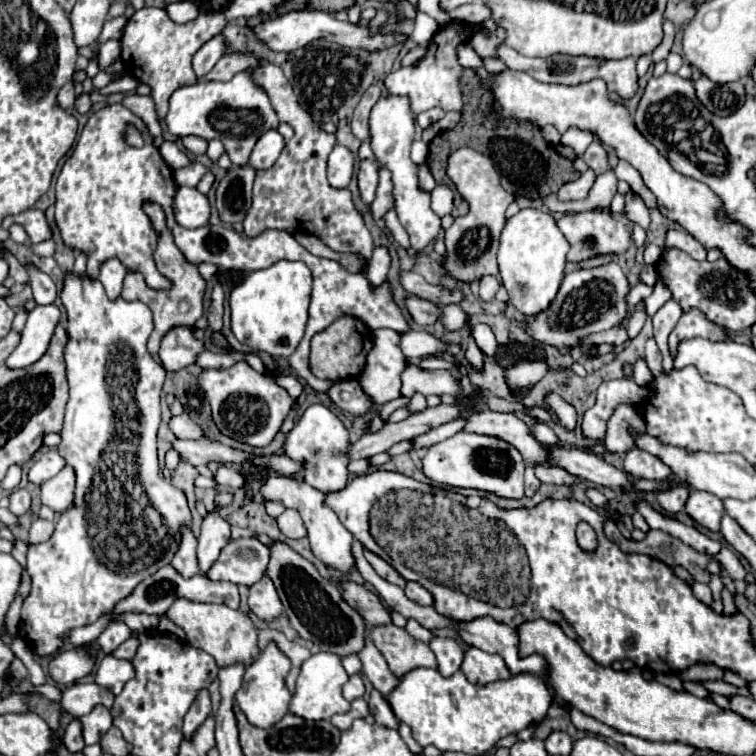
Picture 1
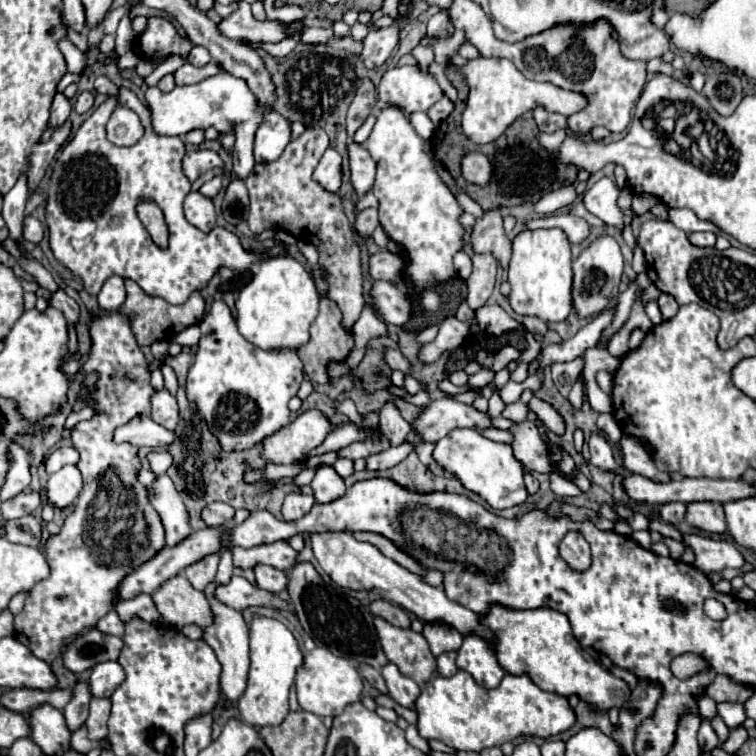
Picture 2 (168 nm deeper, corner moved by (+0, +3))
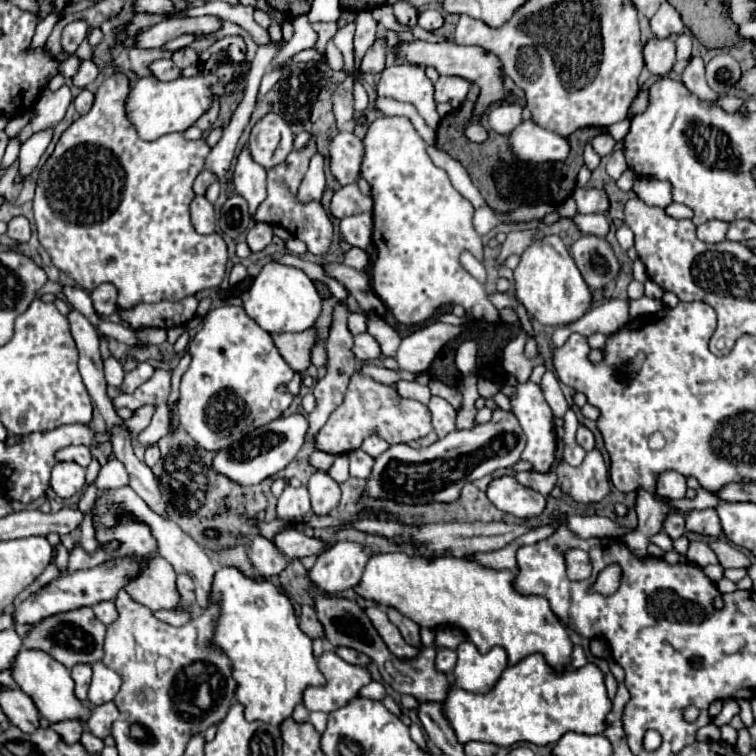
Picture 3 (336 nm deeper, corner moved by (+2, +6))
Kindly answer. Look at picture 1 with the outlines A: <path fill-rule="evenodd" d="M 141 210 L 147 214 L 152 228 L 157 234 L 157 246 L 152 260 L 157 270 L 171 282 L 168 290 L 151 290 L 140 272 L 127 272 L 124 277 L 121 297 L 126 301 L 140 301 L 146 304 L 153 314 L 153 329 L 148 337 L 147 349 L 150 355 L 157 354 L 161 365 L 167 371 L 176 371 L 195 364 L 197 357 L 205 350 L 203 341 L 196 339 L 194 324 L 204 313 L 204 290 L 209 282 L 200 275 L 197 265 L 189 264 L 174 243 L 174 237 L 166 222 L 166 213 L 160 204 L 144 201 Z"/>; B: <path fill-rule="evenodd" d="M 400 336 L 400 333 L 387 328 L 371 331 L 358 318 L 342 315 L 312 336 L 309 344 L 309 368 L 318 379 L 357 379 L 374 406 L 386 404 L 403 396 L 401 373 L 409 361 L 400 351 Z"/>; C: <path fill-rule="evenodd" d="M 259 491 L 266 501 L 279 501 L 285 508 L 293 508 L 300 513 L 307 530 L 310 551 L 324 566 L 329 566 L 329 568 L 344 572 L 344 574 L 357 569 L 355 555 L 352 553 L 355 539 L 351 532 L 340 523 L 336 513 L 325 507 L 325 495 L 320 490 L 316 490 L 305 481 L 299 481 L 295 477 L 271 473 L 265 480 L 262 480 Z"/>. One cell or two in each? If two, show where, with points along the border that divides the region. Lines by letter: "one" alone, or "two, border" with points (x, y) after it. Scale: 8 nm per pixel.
A: two, border (193, 327), (173, 327), (161, 339), (157, 354)
B: two, border (373, 331), (372, 345), (357, 379)
C: one

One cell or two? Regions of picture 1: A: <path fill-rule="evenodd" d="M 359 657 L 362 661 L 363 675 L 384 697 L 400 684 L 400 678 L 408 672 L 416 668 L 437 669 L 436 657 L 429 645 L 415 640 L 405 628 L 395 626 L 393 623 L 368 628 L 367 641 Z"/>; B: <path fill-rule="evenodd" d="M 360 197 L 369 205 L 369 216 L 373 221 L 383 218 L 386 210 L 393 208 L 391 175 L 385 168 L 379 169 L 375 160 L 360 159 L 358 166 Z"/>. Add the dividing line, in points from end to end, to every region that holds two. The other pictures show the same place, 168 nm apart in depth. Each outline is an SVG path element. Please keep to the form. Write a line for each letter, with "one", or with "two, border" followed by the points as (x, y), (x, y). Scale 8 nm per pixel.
A: two, border (368, 636), (369, 640), (384, 658), (389, 669), (399, 678)
B: two, border (379, 169), (375, 195), (369, 205)

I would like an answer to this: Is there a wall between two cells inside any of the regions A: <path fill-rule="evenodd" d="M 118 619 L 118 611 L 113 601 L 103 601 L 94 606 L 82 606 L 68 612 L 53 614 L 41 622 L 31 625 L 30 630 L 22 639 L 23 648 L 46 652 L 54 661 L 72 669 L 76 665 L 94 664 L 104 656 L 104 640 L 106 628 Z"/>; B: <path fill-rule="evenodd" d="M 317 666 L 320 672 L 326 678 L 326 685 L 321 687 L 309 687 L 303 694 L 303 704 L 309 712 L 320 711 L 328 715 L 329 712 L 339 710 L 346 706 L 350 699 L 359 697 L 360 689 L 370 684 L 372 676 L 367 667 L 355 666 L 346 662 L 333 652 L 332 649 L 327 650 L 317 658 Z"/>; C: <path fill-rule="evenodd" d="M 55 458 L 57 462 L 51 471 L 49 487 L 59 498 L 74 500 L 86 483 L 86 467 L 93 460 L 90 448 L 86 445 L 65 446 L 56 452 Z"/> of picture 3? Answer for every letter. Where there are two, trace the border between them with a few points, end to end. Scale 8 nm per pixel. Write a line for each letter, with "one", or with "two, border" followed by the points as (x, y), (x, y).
A: two, border (92, 607), (91, 610), (94, 615), (106, 627)
B: one
C: two, border (57, 461), (75, 461), (85, 467)

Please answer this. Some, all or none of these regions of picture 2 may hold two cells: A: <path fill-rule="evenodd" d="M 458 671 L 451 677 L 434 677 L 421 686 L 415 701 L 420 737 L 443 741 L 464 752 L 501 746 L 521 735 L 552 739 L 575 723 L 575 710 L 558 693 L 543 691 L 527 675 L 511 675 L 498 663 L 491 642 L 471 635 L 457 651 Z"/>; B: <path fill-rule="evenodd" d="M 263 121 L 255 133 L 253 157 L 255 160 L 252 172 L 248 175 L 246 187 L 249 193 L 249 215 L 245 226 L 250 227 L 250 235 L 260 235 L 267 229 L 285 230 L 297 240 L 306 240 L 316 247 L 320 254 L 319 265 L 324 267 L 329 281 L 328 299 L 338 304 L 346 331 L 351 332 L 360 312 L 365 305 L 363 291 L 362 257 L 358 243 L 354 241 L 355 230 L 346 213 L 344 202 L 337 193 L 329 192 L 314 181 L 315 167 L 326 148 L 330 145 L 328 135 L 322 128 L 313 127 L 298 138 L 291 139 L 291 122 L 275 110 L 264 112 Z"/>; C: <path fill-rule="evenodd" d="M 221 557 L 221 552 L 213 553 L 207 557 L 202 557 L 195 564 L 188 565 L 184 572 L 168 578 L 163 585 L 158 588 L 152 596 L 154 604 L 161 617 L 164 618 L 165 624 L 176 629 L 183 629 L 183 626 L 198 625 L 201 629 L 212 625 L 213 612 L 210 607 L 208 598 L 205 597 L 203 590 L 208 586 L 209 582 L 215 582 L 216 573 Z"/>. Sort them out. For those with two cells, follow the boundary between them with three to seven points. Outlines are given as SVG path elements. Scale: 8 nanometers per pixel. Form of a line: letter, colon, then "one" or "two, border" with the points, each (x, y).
A: two, border (458, 670), (465, 670), (485, 688), (493, 688), (499, 683), (506, 672)
B: two, border (291, 139), (277, 158), (270, 162), (257, 162), (255, 164)
C: two, border (183, 572), (187, 580), (195, 588), (202, 591)

